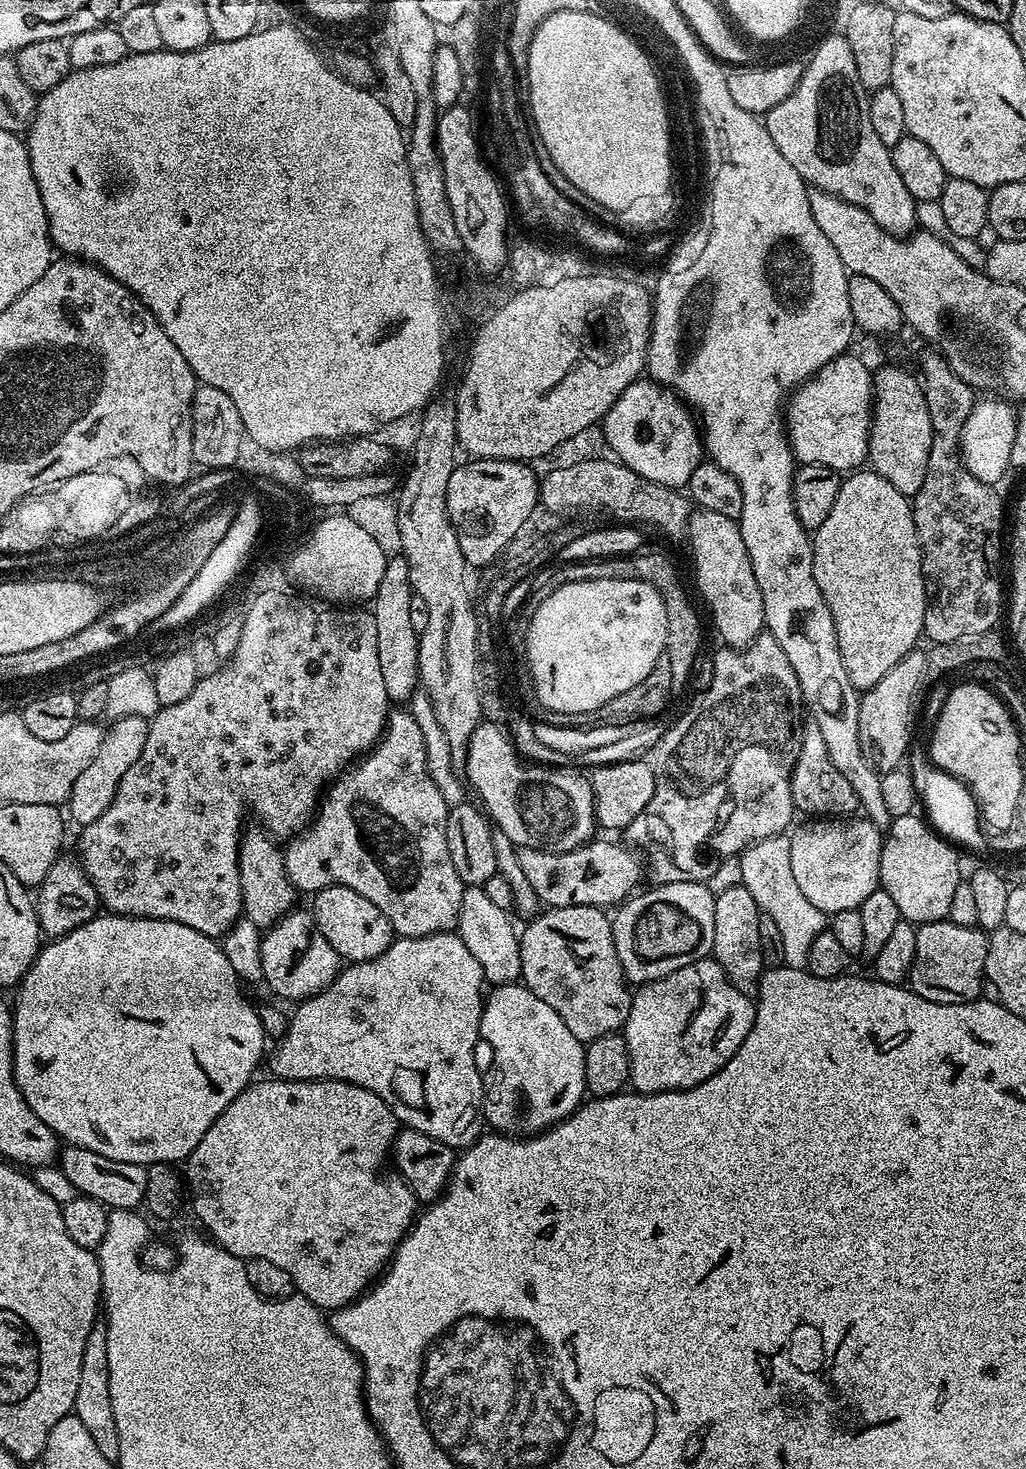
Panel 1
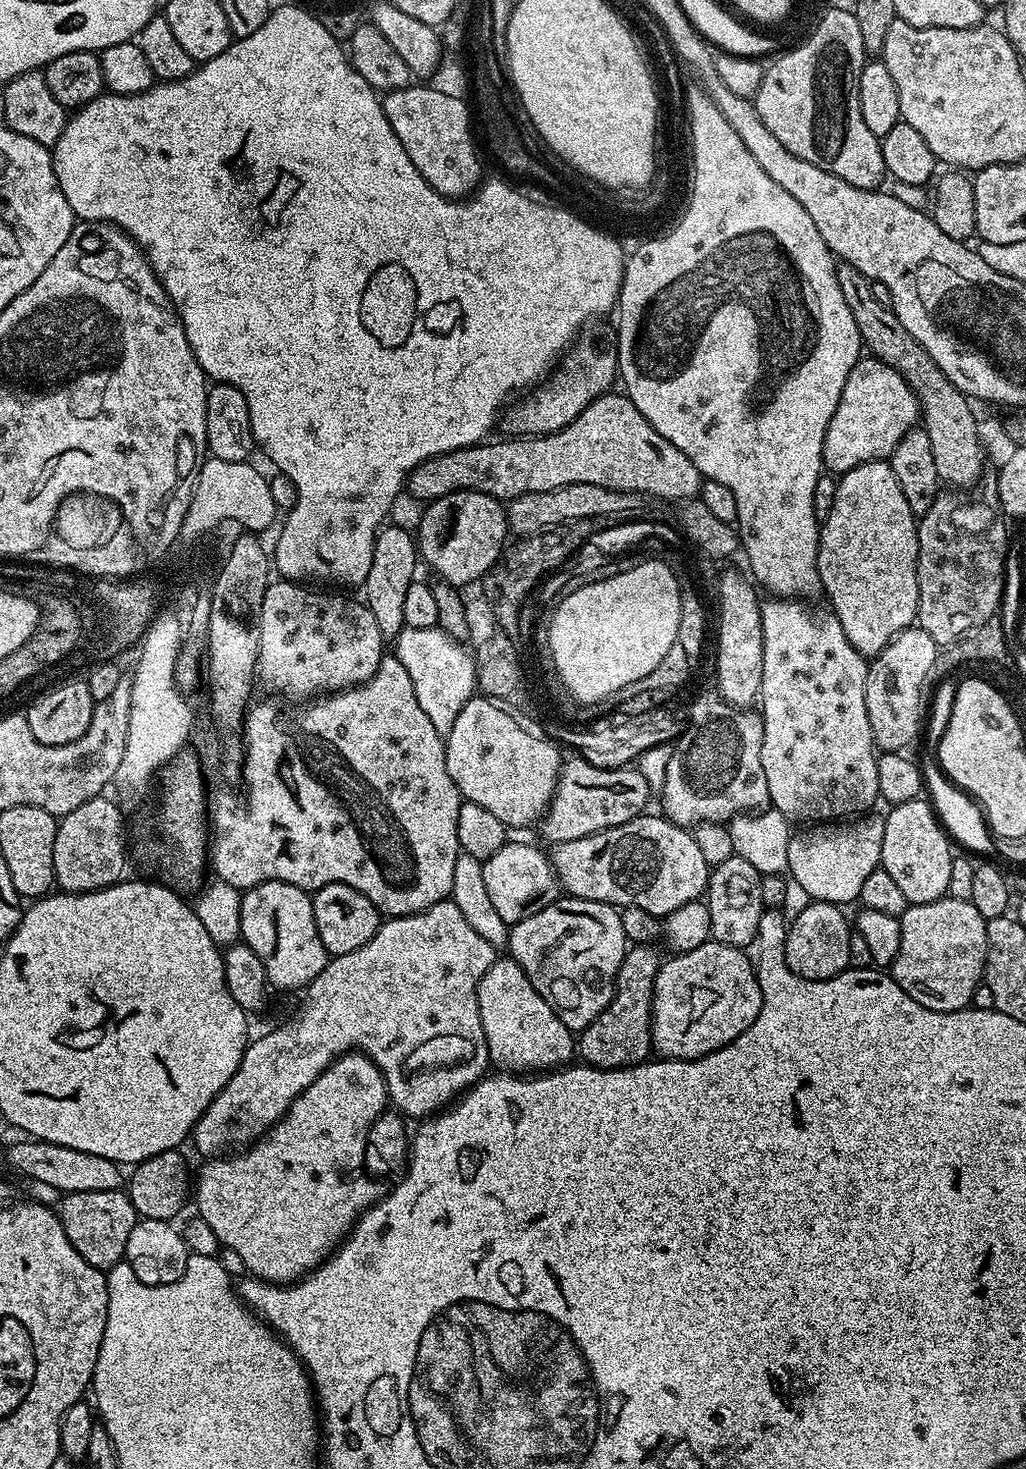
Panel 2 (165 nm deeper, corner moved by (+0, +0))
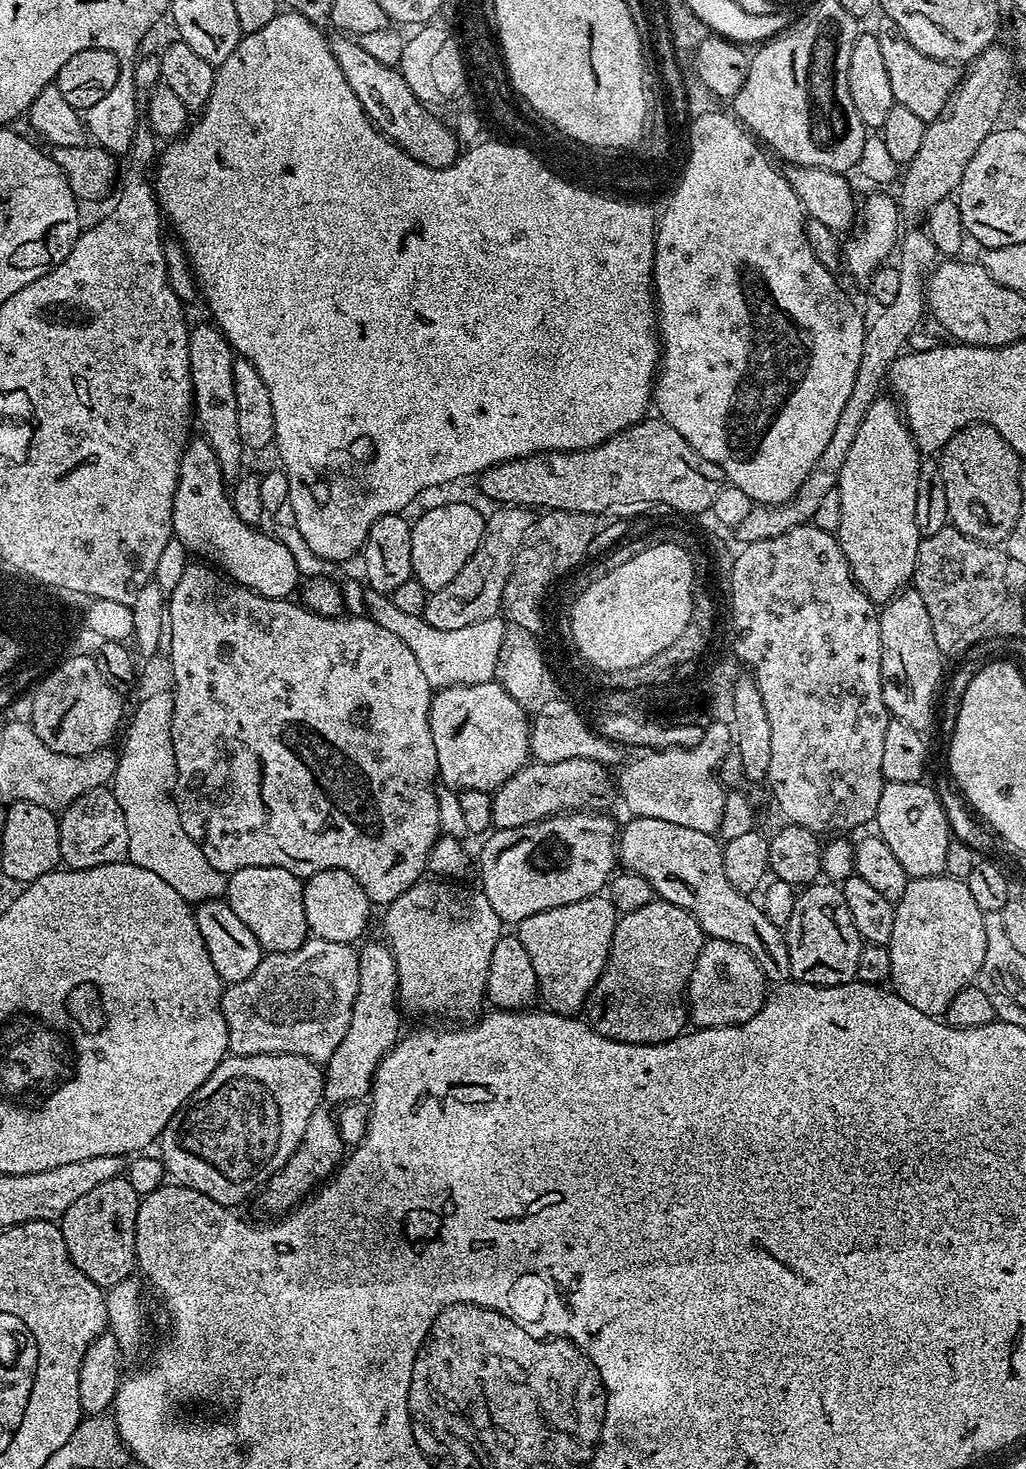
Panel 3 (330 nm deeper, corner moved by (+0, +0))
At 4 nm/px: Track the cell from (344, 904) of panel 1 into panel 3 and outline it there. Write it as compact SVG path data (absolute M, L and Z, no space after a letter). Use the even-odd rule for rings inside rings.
M322 870L307 877L303 886L309 933L317 940L355 945L368 928L368 915L374 911L366 890L362 890L346 870Z

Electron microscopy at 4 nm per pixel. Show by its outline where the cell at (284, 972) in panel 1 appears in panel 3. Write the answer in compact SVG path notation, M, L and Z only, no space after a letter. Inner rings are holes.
M248 866L228 876L226 899L230 910L250 926L265 953L293 952L309 939L301 877L274 866Z

